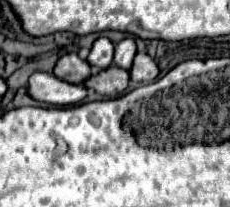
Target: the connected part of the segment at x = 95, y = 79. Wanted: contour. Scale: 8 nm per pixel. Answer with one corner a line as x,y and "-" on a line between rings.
115,65
97,71
95,75
89,75
89,79
85,79
85,87
93,89
103,97
119,97
123,95
127,85
129,85
129,71
119,69

